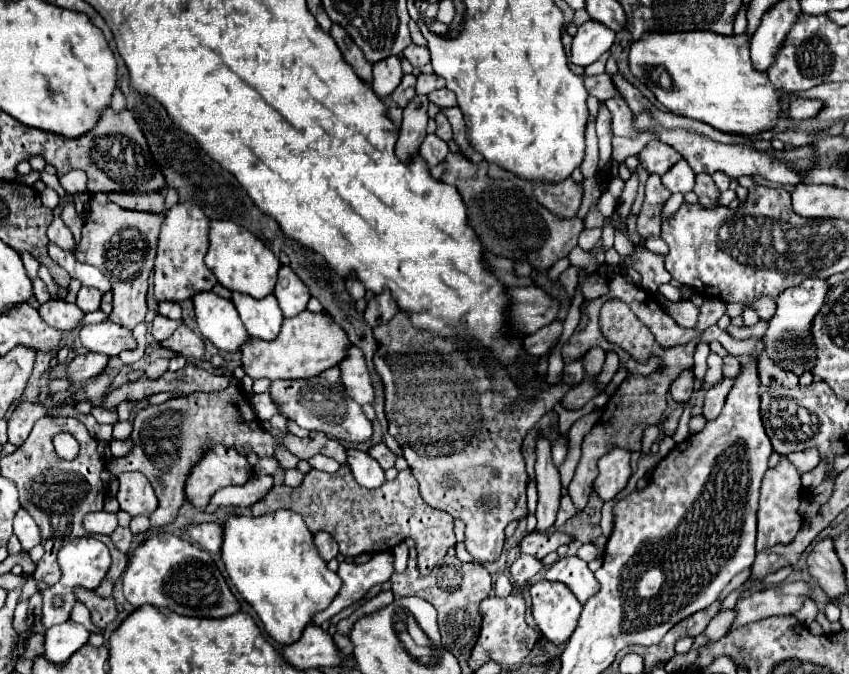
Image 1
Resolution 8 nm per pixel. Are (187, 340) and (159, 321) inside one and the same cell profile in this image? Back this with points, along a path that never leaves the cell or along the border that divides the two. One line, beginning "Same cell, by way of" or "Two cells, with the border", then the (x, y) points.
Two cells, with the border (159, 344), (160, 342), (165, 341), (165, 339), (168, 339), (175, 332), (175, 329), (177, 329), (181, 321)

